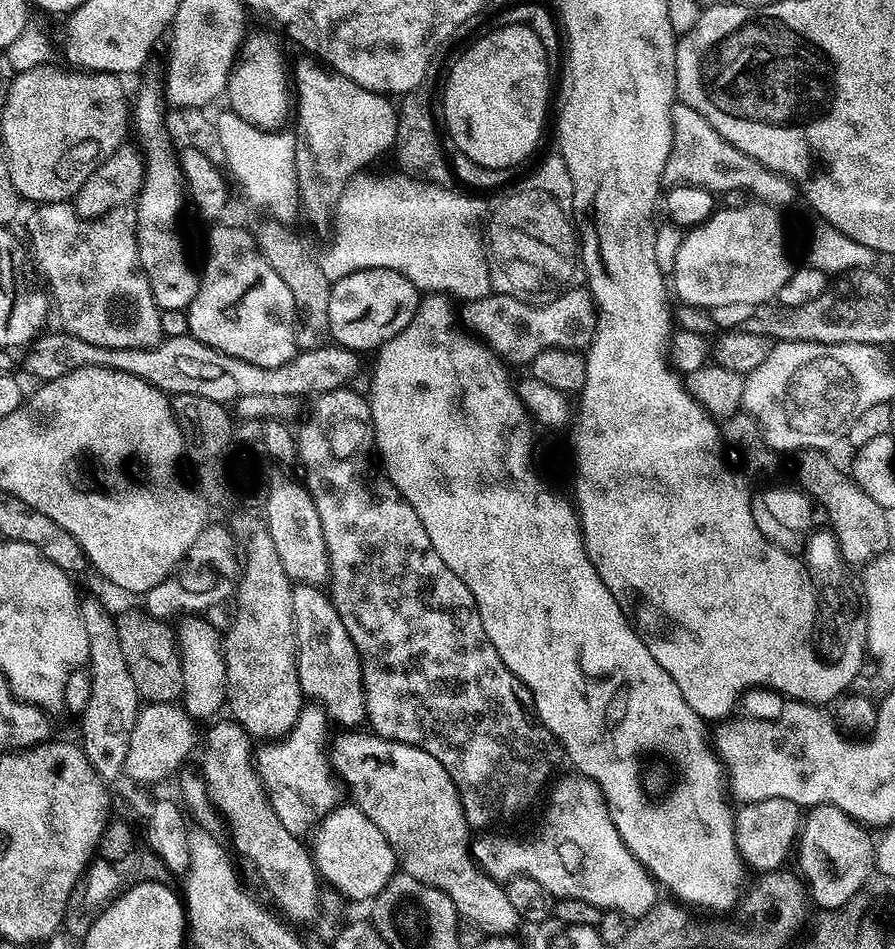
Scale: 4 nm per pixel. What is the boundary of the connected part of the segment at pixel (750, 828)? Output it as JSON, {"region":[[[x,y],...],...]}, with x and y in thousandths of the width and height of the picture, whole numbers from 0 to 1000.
{"region":[[[856,841],[841,843],[821,852],[822,890],[827,904],[837,916],[846,915],[846,920],[857,921],[875,916],[876,905],[886,901],[896,871],[896,852],[893,847],[878,841]]]}

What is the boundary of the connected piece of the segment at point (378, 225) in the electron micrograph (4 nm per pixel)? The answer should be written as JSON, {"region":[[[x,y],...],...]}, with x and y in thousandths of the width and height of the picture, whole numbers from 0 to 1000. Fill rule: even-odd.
{"region":[[[450,183],[430,190],[407,184],[397,184],[385,196],[373,229],[375,250],[362,270],[356,271],[360,289],[369,297],[387,293],[387,289],[396,289],[401,282],[435,282],[458,293],[470,309],[511,312],[514,318],[533,316],[551,307],[539,243],[542,212]]]}

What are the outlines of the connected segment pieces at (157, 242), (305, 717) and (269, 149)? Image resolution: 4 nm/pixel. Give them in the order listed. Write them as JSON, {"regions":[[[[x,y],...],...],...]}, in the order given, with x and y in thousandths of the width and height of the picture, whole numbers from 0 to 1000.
{"regions":[[[[179,145],[166,151],[164,155],[161,194],[156,198],[154,212],[150,217],[156,280],[168,297],[172,318],[179,326],[209,327],[219,313],[221,287],[210,279],[210,274],[206,271],[206,257],[201,254],[200,247],[196,244],[201,218],[204,217],[206,211],[208,215],[206,184],[201,181],[193,153],[187,146]]],[[[341,744],[336,746],[333,761],[321,776],[307,782],[292,783],[291,788],[287,787],[284,792],[286,813],[295,826],[295,834],[299,837],[306,858],[311,858],[320,875],[334,882],[341,880],[344,868],[346,872],[346,869],[365,860],[378,847],[377,823],[364,802],[366,763],[369,764],[369,759],[361,746]]],[[[251,116],[244,123],[244,134],[253,177],[273,197],[274,204],[304,211],[303,227],[309,232],[325,233],[325,228],[332,227],[335,217],[333,188],[330,187],[330,142],[325,138],[304,139],[308,137],[287,134],[258,116]]]]}

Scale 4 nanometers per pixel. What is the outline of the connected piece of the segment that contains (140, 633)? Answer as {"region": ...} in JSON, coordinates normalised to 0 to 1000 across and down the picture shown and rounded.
{"region":[[[159,643],[131,648],[128,655],[141,702],[145,702],[145,714],[150,714],[150,723],[158,734],[166,742],[197,742],[206,731],[204,699],[201,697],[198,667],[193,663],[191,666],[184,654],[173,653]]]}

